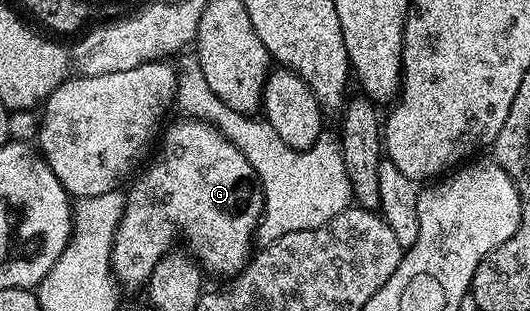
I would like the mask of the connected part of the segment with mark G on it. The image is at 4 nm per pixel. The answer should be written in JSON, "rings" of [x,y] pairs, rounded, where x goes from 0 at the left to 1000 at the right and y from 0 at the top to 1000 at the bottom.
{"rings":[[[343,386],[326,392],[323,405],[317,399],[306,418],[300,495],[283,508],[285,534],[245,585],[247,611],[238,611],[232,688],[209,797],[209,871],[226,920],[268,932],[289,859],[296,859],[313,814],[325,810],[328,788],[323,785],[336,762],[355,788],[358,823],[391,884],[408,878],[426,897],[442,894],[458,875],[477,823],[474,775],[483,772],[481,736],[496,688],[496,605],[485,550],[477,550],[470,511],[462,511],[462,498],[392,389]]]}

